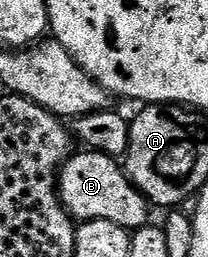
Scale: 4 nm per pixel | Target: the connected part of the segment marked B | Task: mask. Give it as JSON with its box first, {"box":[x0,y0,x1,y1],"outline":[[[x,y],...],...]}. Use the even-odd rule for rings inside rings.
{"box":[59,151,151,231],"outline":[[[92,151],[74,152],[69,160],[61,166],[59,174],[59,192],[61,204],[70,217],[78,222],[107,219],[107,223],[119,223],[119,227],[130,231],[142,229],[150,224],[151,206],[133,185],[133,181],[125,172],[122,162],[106,153]]]}

